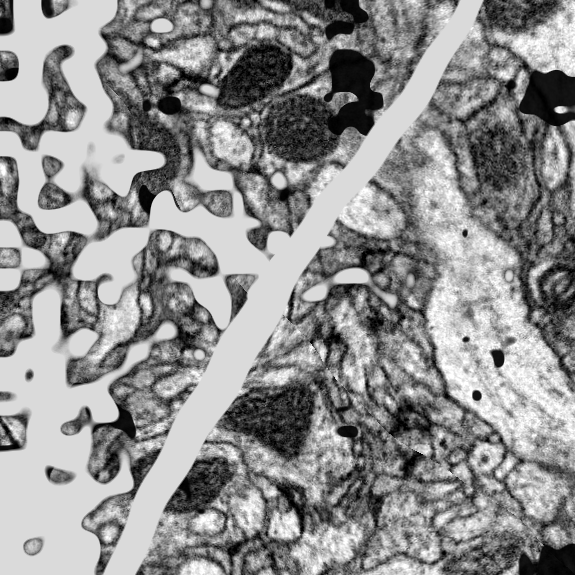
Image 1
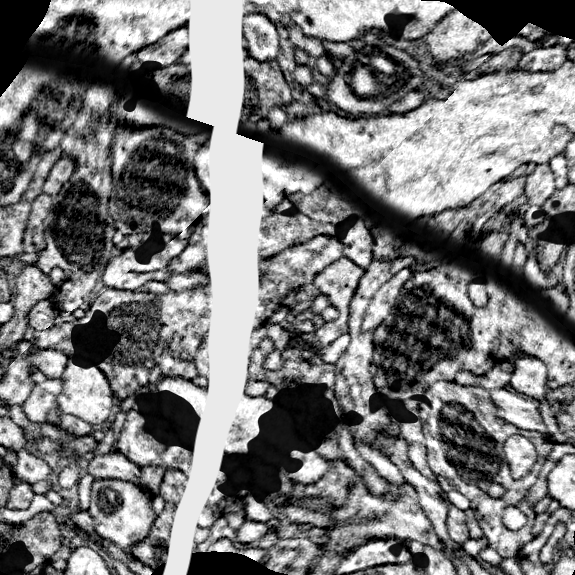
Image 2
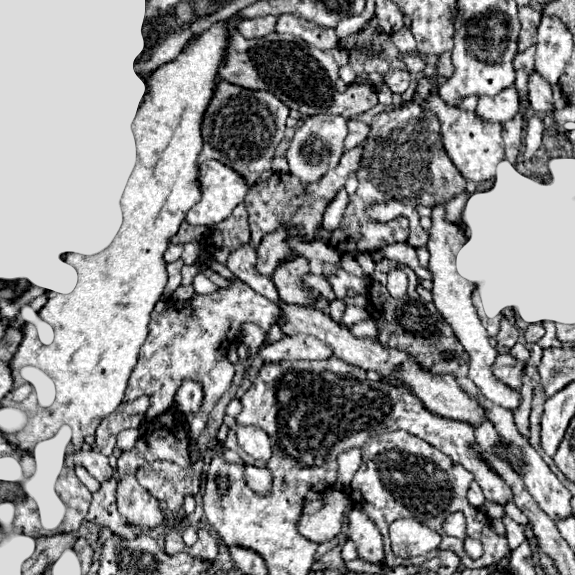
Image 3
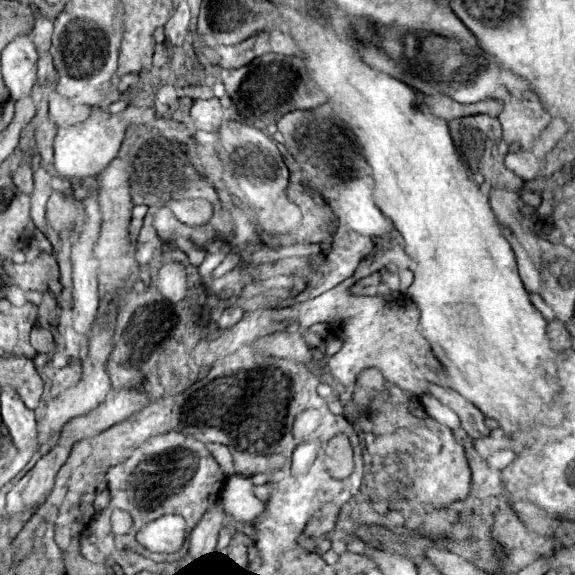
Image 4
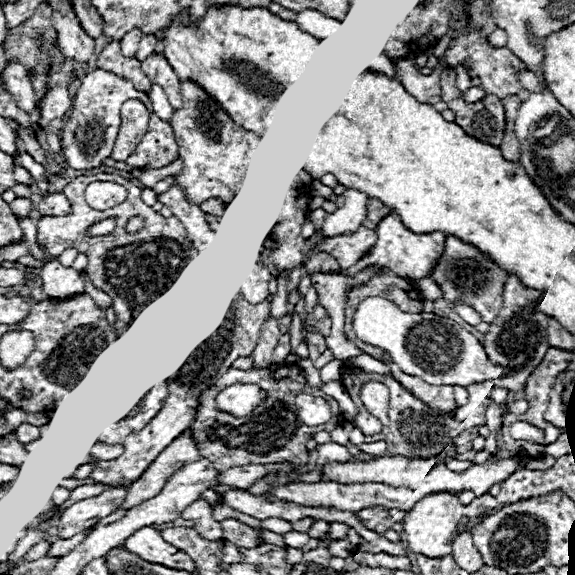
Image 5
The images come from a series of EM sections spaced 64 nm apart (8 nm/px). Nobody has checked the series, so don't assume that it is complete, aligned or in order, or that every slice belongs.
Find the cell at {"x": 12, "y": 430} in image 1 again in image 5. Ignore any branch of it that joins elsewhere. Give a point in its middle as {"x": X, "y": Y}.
{"x": 147, "y": 540}

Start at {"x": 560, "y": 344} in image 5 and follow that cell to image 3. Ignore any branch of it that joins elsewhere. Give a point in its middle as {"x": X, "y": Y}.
{"x": 257, "y": 28}

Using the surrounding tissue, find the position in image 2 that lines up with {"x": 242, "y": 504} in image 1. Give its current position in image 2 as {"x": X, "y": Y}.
{"x": 505, "y": 413}

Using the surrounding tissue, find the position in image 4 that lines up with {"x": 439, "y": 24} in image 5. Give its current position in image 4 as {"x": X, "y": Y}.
{"x": 565, "y": 194}

